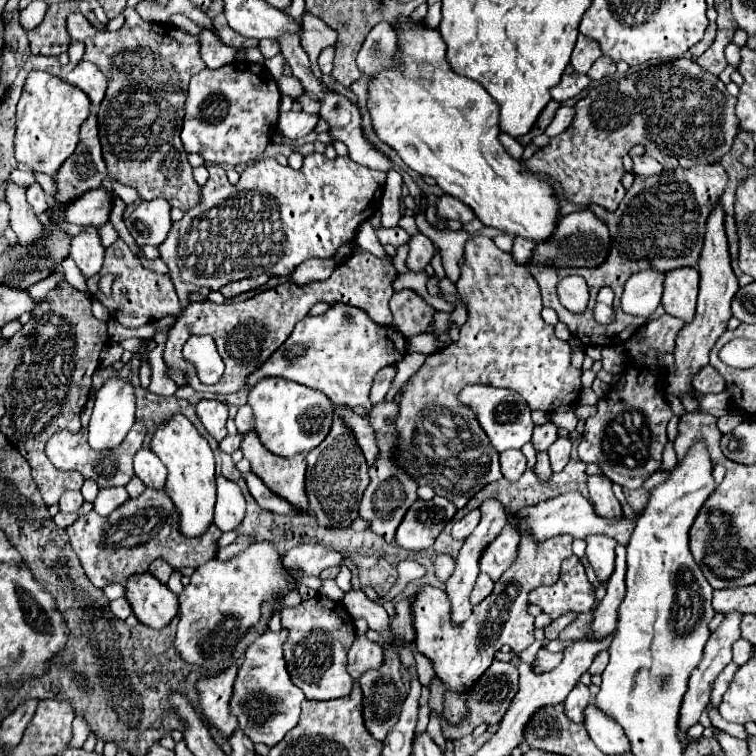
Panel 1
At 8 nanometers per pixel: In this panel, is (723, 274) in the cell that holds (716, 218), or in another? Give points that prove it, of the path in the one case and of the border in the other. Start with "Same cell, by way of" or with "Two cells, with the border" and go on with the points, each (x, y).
Same cell, by way of (709, 242), (714, 264)

